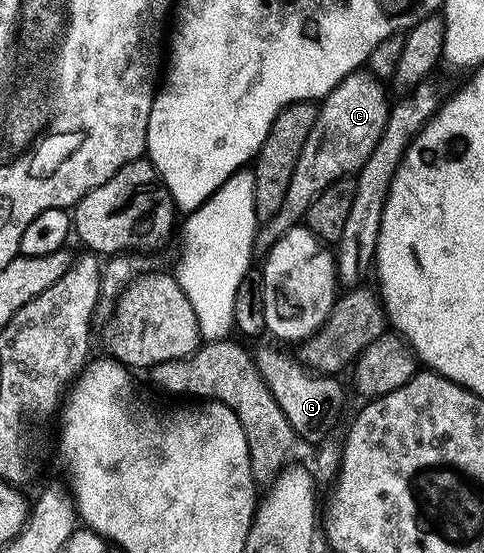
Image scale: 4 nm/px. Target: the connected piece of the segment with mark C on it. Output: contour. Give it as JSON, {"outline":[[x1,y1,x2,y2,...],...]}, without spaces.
{"outline":[[369,70,349,72,324,98,319,105,317,120,305,140,284,206,278,213,265,221,254,237,255,253,265,254,289,228,295,227,305,217,315,195,329,186,333,180,340,180,357,173,362,164,373,154,378,139,389,118,391,101,386,101,387,86]]}

